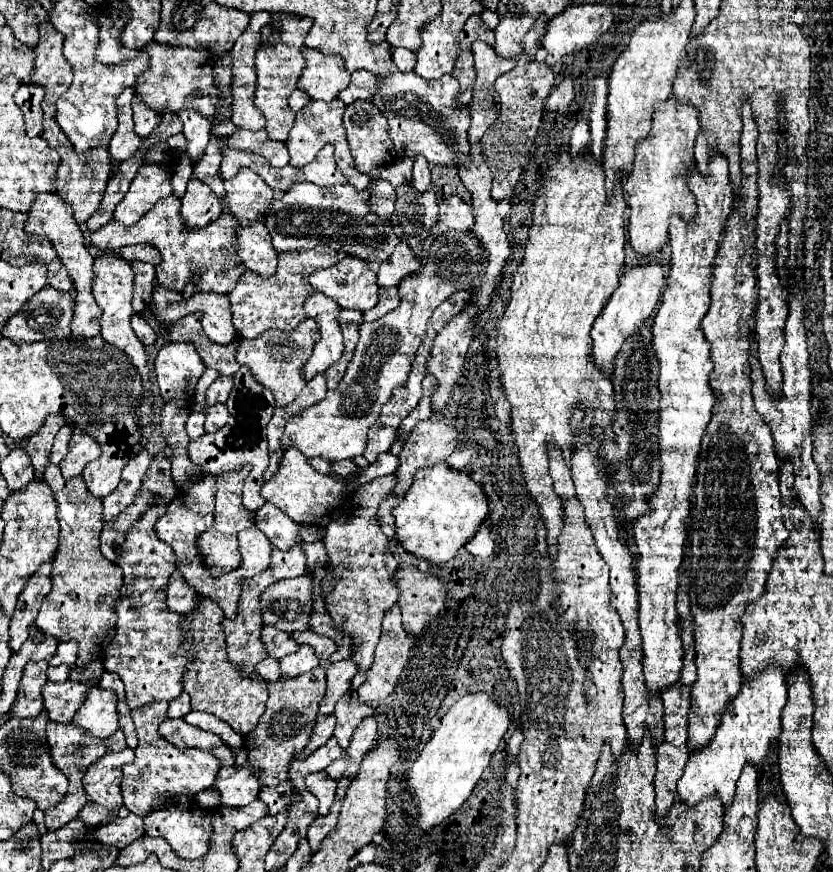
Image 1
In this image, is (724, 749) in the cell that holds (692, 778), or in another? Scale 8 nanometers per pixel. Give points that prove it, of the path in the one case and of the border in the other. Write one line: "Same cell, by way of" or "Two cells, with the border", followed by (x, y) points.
Same cell, by way of (711, 767)

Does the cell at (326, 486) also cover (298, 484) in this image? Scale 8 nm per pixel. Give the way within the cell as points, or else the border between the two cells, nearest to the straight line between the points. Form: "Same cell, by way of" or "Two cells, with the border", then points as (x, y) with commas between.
Same cell, by way of (311, 477)

